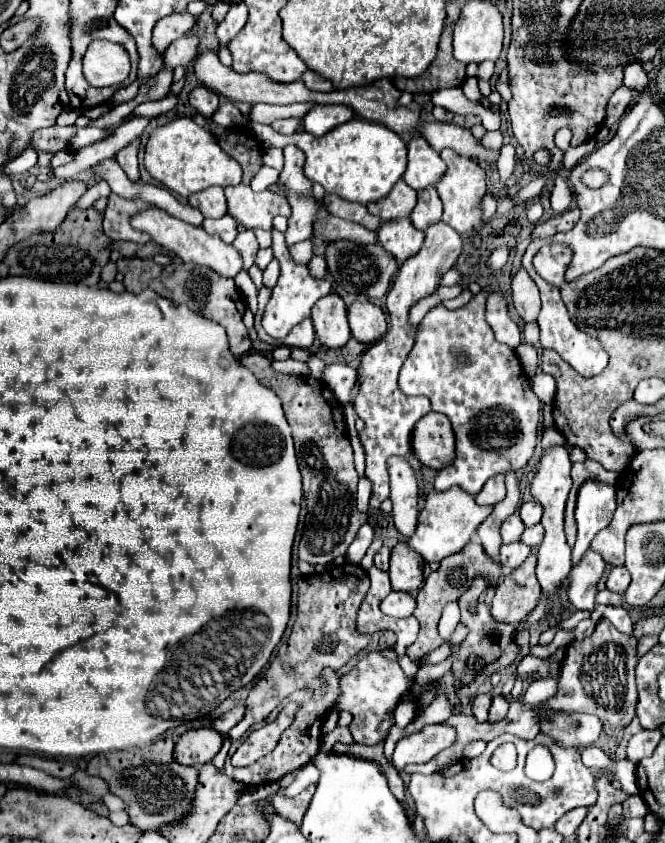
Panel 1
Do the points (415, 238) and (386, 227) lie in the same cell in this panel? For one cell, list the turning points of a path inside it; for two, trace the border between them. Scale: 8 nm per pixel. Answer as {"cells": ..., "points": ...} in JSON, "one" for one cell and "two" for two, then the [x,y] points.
{"cells":"one","points":[[414,244],[401,231]]}

